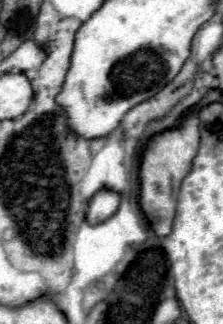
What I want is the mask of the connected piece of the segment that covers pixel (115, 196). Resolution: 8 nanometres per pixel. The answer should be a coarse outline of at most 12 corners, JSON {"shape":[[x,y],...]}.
{"shape":[[100,190],[90,200],[86,222],[108,220],[120,204],[120,194]]}

